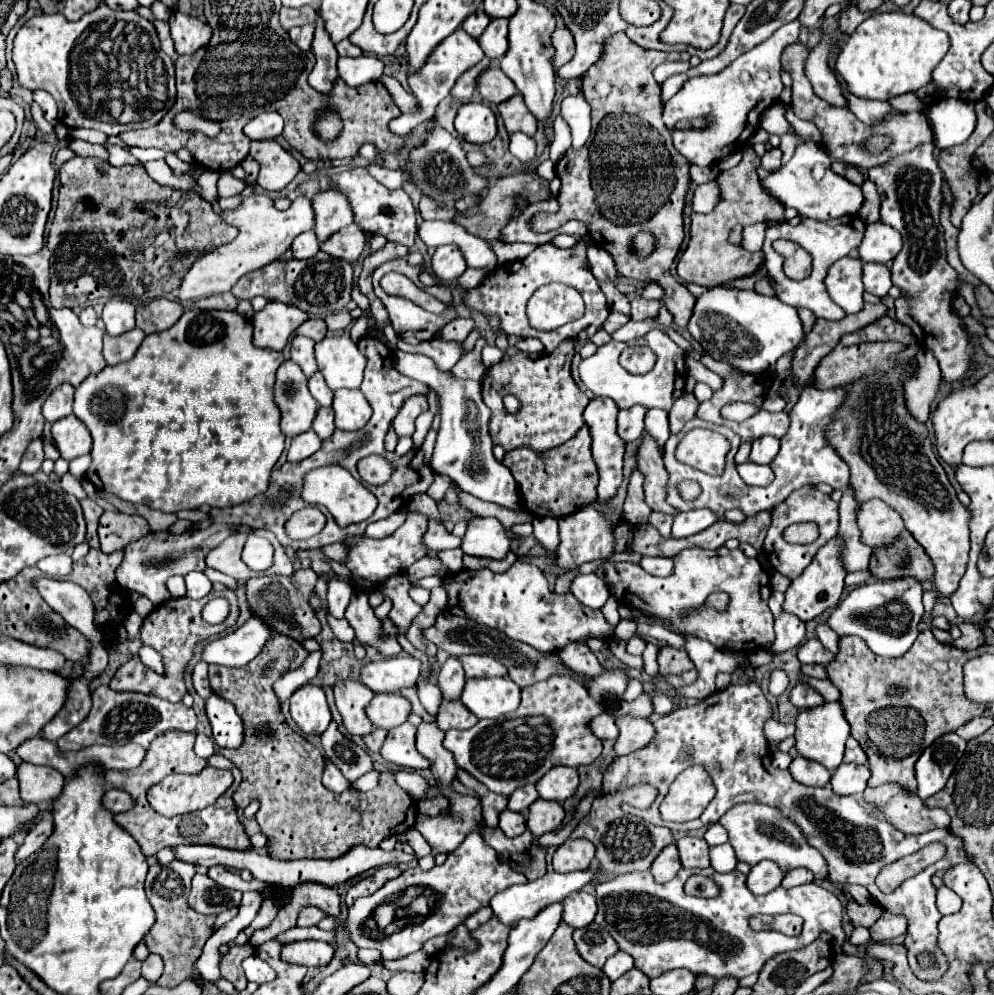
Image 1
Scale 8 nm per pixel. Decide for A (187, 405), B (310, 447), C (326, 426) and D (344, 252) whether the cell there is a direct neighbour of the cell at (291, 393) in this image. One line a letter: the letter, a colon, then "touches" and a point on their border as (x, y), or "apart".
A: touches (275, 402)
B: touches (301, 432)
C: touches (314, 417)
D: apart

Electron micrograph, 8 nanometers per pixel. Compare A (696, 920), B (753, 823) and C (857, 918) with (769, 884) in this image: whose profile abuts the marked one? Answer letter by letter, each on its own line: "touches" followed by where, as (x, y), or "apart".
A: touches (755, 894)
B: touches (771, 861)
C: apart

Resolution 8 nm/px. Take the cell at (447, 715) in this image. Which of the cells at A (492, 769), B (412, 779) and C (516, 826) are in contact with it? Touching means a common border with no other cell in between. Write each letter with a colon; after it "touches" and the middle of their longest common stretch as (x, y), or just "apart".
A: touches (462, 729)
B: apart
C: apart

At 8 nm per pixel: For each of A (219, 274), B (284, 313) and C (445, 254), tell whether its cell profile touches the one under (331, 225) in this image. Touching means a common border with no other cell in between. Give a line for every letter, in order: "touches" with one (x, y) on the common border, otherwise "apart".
A: touches (314, 214)
B: apart
C: apart

